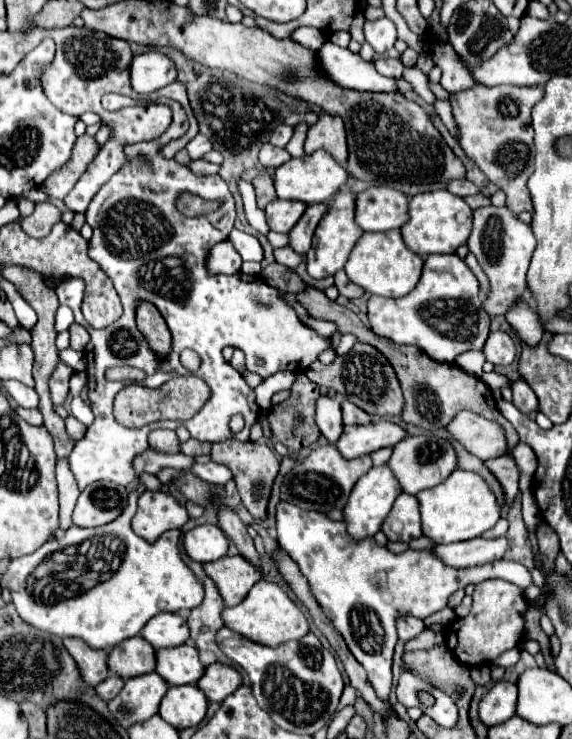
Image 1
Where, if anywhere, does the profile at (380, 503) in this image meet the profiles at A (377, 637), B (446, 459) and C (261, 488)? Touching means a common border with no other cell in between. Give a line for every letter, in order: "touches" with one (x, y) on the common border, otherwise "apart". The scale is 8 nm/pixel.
A: touches (351, 538)
B: touches (394, 478)
C: apart

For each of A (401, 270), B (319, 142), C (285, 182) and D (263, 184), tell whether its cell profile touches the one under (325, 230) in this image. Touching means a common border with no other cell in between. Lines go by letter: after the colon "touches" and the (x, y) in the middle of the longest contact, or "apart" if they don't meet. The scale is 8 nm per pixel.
A: touches (352, 249)
B: apart
C: touches (334, 195)
D: apart

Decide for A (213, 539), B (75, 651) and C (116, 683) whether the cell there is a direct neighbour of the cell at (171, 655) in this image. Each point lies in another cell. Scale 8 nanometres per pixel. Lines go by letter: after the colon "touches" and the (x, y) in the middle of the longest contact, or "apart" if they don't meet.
A: apart
B: apart
C: apart

